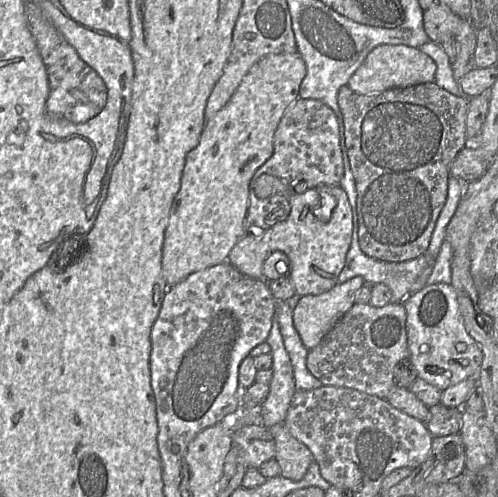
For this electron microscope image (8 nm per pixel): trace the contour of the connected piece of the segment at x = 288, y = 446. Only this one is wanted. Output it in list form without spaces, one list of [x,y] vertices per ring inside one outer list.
[[[284,423],[268,427],[274,440],[281,475],[293,481],[301,480],[310,464],[315,461],[310,449],[293,437]]]

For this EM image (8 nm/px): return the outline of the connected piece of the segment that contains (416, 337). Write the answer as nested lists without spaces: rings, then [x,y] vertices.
[[[451,284],[426,285],[404,299],[410,361],[418,378],[444,391],[467,378],[476,378],[482,364],[480,345],[467,333],[457,295]]]

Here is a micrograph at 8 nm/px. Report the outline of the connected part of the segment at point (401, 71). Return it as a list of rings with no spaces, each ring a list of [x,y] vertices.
[[[383,44],[375,47],[349,78],[347,85],[361,95],[379,93],[391,88],[405,88],[435,80],[436,64],[418,48]]]

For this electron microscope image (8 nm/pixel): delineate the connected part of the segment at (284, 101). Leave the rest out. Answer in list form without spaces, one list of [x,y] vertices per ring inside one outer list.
[[[299,52],[269,54],[251,67],[228,103],[205,123],[199,143],[186,155],[180,189],[172,203],[164,233],[162,274],[169,287],[196,271],[226,262],[232,248],[245,235],[250,181],[272,156],[275,131],[286,110],[299,97],[306,73]]]

